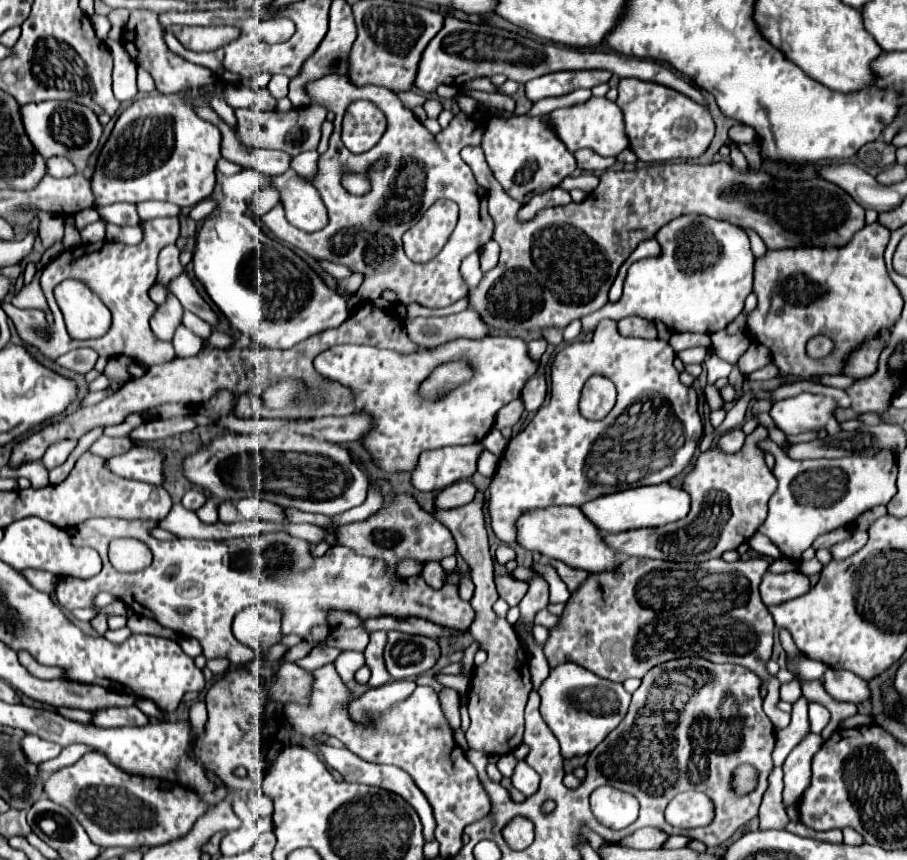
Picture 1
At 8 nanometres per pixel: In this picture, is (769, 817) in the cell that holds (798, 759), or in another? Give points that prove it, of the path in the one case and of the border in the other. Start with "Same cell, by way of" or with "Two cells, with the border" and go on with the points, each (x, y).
Two cells, with the border (783, 766), (783, 800), (784, 805), (787, 806)

